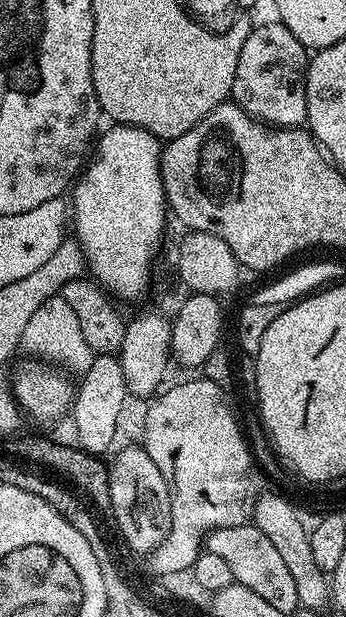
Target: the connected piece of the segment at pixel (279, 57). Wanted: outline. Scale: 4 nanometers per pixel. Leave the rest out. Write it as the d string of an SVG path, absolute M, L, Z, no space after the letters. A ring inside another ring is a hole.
M279 21L265 23L262 27L254 26L249 32L243 49L239 49L239 65L235 65L235 81L231 92L232 102L238 103L244 111L274 129L279 127L301 127L307 120L307 89L305 74L309 68L310 52Z

